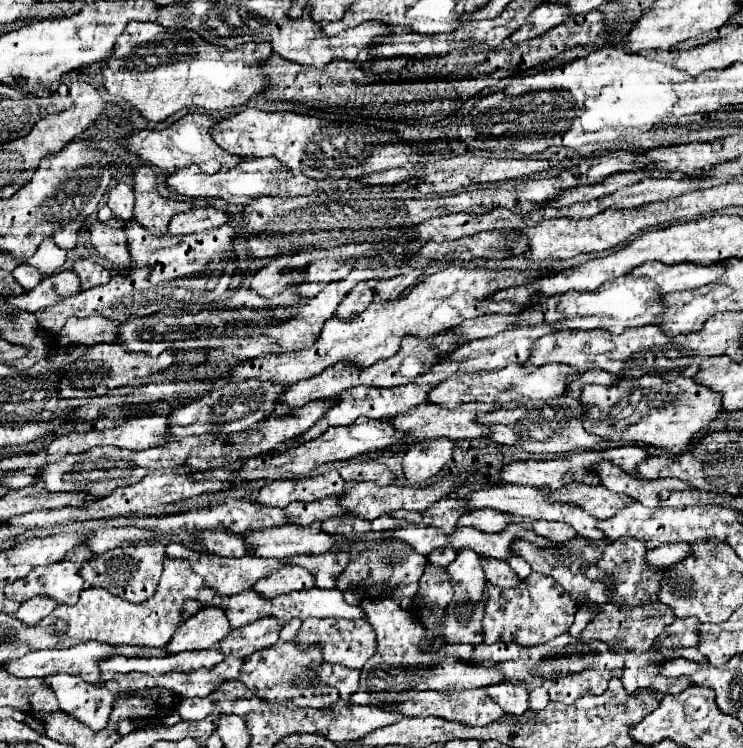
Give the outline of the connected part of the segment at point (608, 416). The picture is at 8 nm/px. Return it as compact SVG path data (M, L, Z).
M643 375L641 379L619 379L611 387L585 385L579 401L585 407L583 427L589 433L609 441L637 441L649 447L661 447L671 455L679 455L687 449L691 437L699 433L699 429L709 427L721 409L721 395L693 379L677 377L675 381L665 383L661 377L653 375Z

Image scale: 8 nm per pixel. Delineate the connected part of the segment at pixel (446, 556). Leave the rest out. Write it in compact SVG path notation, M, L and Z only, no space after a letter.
M435 549L435 551L429 555L429 561L431 561L433 565L445 569L447 565L451 565L451 561L455 561L455 557L457 557L457 551L455 551L455 549Z

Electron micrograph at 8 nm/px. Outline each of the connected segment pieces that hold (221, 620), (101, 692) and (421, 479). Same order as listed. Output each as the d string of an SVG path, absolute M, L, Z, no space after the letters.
M207 607L201 609L195 617L183 621L165 649L167 655L175 655L181 651L201 651L227 637L229 631L231 627L223 611L217 607Z
M57 673L45 677L45 685L51 687L59 701L59 709L93 731L99 731L107 725L111 709L119 697L131 697L133 691L111 693L107 689L97 689L87 681L81 681L75 675Z
M451 439L415 443L403 457L403 477L409 481L409 485L423 485L443 469L443 465L451 459L451 453Z

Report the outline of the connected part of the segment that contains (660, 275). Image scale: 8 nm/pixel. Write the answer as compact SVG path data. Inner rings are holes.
M647 261L635 269L631 269L633 275L647 275L657 283L657 289L661 295L671 291L685 291L685 289L697 289L703 287L715 277L723 275L723 265L663 265L659 261Z

